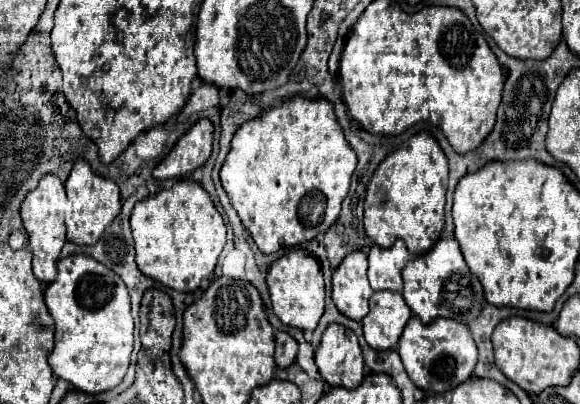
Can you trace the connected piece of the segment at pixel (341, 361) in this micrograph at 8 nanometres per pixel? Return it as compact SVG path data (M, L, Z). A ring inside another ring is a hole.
M330 324L316 352L320 376L330 386L356 388L364 378L364 358L356 334L340 324Z

